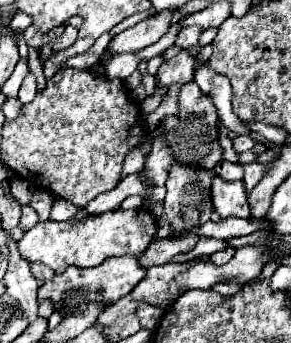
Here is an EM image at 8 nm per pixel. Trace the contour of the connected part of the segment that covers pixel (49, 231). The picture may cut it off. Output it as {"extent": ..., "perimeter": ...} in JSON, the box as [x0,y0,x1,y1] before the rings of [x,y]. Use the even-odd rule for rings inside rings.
{"extent":[18,208,158,274],"perimeter":[[[136,208],[136,210],[112,210],[104,214],[92,214],[84,220],[72,224],[72,222],[38,222],[32,226],[24,238],[18,242],[18,250],[22,252],[22,258],[28,262],[42,262],[50,266],[56,274],[64,272],[68,266],[78,268],[90,268],[102,264],[110,256],[136,256],[140,258],[148,244],[156,238],[158,232],[158,220],[156,216],[150,216],[150,210]]]}

